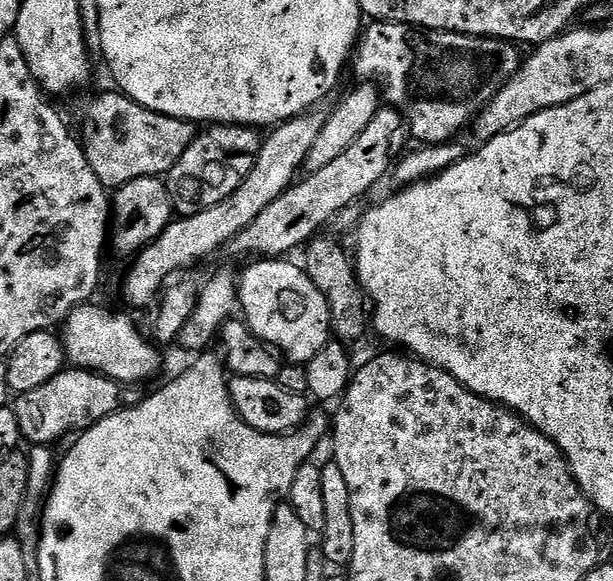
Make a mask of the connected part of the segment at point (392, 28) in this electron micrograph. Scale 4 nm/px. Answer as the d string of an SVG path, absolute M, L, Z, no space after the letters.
M395 21L368 24L353 50L353 69L367 83L381 83L388 106L401 114L410 136L425 145L456 140L459 129L472 124L497 91L519 70L520 46L497 37L474 37L436 29L417 29Z

